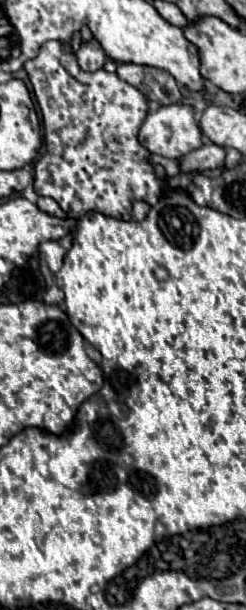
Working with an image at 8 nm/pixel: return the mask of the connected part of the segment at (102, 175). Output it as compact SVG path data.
M46 41L38 57L24 63L44 123L44 153L34 165L34 191L52 197L72 219L80 219L88 211L98 211L106 217L128 221L134 201L142 199L154 205L164 193L164 181L156 179L154 167L146 161L150 153L138 143L138 129L146 119L148 101L136 87L104 69L98 71L98 77L84 77L84 83L80 83L66 69L62 49L60 41Z

